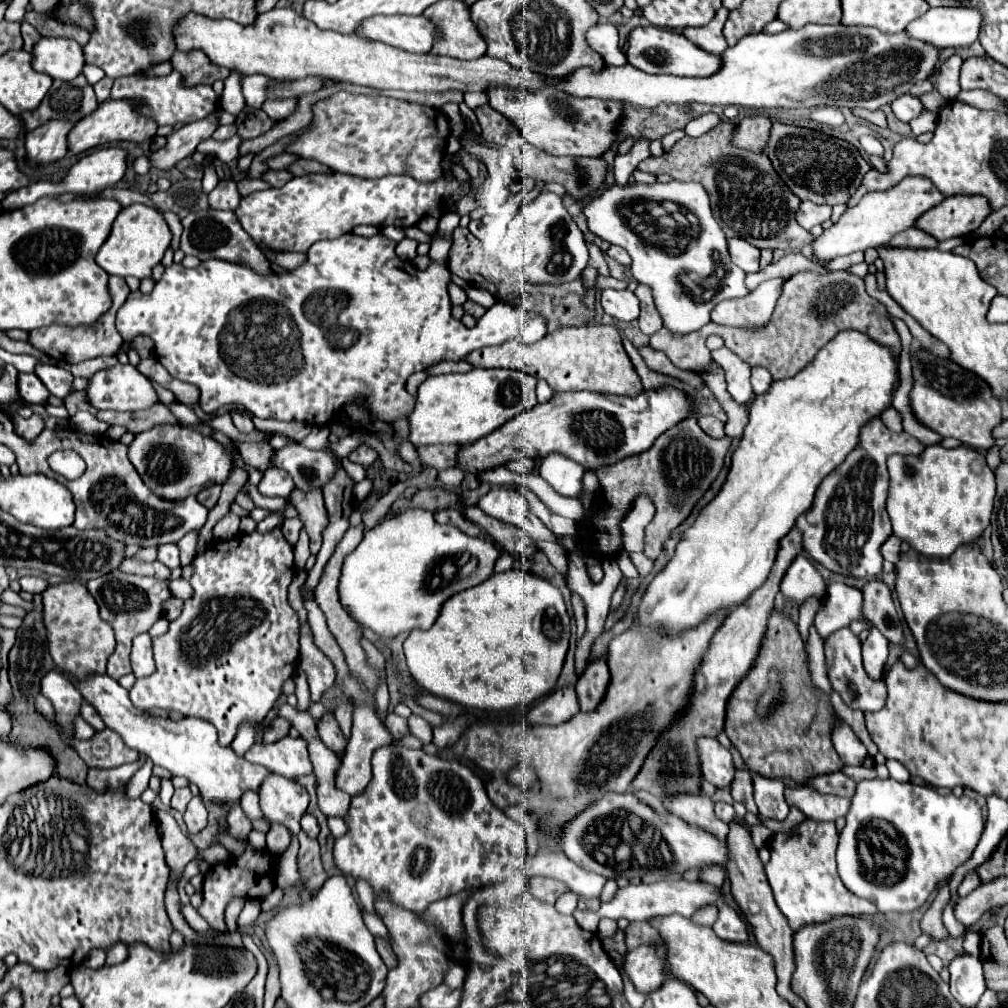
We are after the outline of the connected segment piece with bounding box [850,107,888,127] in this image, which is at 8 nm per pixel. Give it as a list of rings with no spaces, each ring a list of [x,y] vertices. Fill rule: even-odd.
[[[852,107],[850,111],[852,111],[856,117],[862,117],[862,119],[866,119],[866,121],[878,125],[878,127],[888,127],[888,125],[886,125],[886,115],[884,115],[882,109],[868,111],[868,109],[864,109],[864,107]]]

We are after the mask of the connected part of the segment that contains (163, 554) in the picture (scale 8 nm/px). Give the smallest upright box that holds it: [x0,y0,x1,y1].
[158,543,180,569]

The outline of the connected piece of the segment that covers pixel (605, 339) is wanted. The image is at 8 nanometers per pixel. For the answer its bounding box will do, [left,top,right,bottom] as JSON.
[464,323,642,395]

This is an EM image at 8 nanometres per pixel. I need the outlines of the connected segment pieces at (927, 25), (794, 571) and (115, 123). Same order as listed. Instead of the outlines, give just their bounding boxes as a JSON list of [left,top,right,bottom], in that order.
[[908,7,982,49],[780,555,828,607],[70,99,158,153]]

